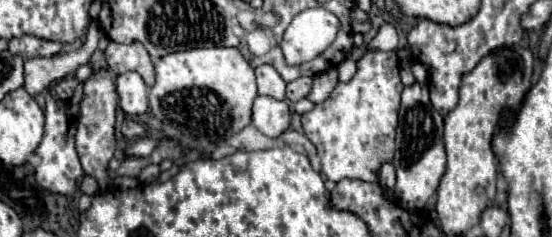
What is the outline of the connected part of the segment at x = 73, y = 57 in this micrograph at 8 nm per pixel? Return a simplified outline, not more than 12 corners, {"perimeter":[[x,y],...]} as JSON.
{"perimeter":[[92,20],[80,50],[54,58],[32,58],[24,66],[30,96],[88,62],[102,36]]}

